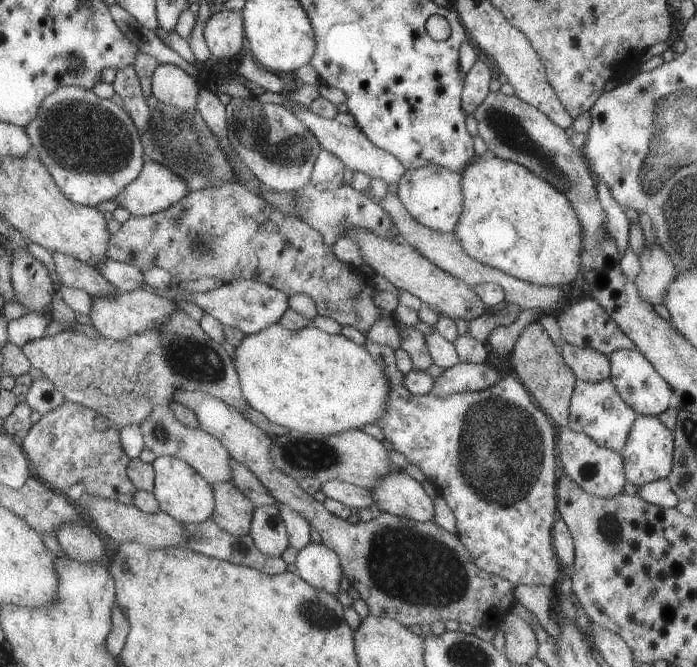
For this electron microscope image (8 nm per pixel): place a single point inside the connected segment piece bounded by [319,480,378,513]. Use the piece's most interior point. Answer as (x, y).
(349, 495)

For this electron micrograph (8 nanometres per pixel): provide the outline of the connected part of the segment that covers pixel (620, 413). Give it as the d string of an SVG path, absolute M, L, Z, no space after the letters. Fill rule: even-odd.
M610 378L601 382L590 383L576 379L571 393L569 408L569 422L566 427L573 432L582 432L591 438L597 446L605 447L621 454L623 446L627 442L629 429L638 414L635 414L625 402L621 400L619 393L611 384Z

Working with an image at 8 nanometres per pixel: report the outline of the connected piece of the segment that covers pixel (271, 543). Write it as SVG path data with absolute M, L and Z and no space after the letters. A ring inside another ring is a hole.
M278 505L256 508L252 524L252 535L257 548L267 556L280 557L289 546L290 534Z

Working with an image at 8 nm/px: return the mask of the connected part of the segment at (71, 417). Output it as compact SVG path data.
M67 399L63 406L42 415L41 420L31 427L29 436L22 442L22 447L30 458L33 473L47 482L54 490L65 493L73 484L82 484L85 490L84 495L91 494L91 496L101 496L101 498L109 498L115 502L134 504L138 488L128 475L128 466L132 458L124 449L121 428L113 424L105 430L97 430L95 418L99 414L93 408Z

